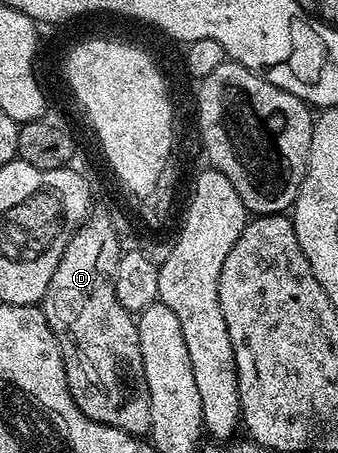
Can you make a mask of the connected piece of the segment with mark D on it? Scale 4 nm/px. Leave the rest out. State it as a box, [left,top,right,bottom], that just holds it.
[39,217,151,436]

